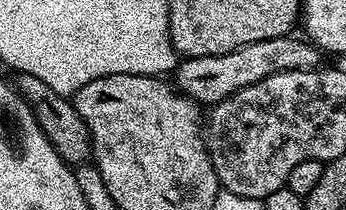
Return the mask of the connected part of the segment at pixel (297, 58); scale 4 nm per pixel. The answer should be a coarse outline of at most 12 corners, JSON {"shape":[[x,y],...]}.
{"shape":[[291,35],[184,58],[174,86],[214,105],[273,73],[316,70],[319,48]]}

